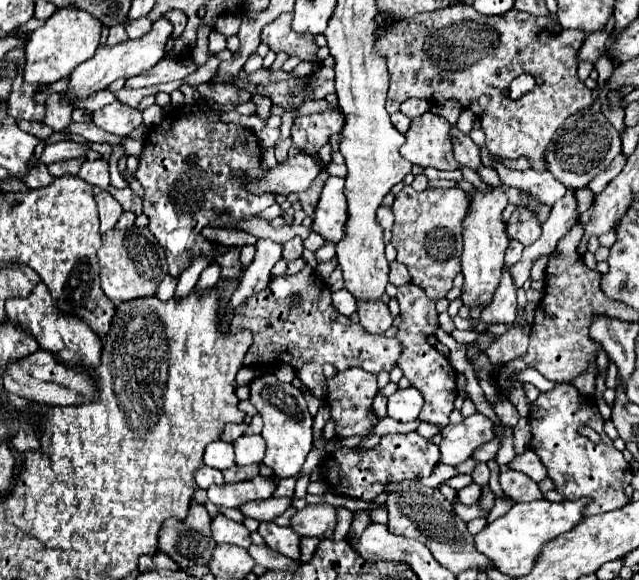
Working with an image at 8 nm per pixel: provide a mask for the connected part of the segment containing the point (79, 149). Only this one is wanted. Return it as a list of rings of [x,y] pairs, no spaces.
[[[59,141],[59,143],[47,145],[39,161],[41,161],[43,165],[55,163],[55,161],[67,161],[67,159],[85,155],[87,149],[89,149],[89,147],[83,145],[83,143],[75,143],[75,141]]]

